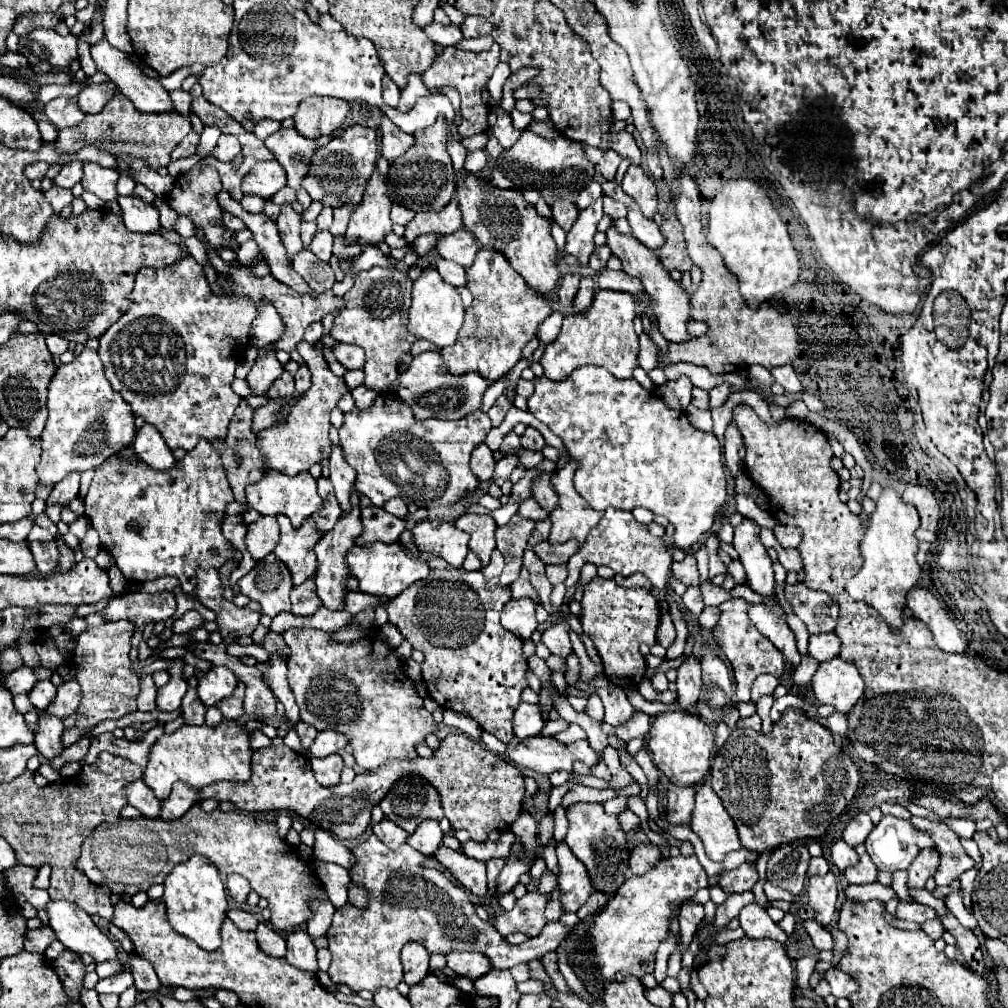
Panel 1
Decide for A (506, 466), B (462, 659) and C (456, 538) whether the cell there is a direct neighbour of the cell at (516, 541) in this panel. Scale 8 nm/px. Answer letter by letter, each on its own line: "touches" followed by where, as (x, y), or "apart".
A: apart
B: touches (501, 583)
C: apart

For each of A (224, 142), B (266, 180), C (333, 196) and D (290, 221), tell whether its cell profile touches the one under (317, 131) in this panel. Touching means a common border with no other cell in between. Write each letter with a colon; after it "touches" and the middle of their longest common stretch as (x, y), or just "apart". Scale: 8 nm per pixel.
A: apart
B: apart
C: touches (338, 130)
D: apart

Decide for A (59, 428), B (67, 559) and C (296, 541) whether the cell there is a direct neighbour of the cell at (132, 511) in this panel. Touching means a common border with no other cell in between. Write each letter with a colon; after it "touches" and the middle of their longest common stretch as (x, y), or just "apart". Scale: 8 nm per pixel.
A: touches (106, 460)
B: apart
C: apart

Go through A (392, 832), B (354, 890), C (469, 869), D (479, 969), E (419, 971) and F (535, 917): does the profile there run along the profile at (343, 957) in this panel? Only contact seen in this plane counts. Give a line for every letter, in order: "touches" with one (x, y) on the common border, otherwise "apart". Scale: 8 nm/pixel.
A: touches (388, 846)
B: touches (367, 896)
C: touches (462, 886)
D: touches (471, 951)
E: touches (401, 952)
F: touches (497, 930)

